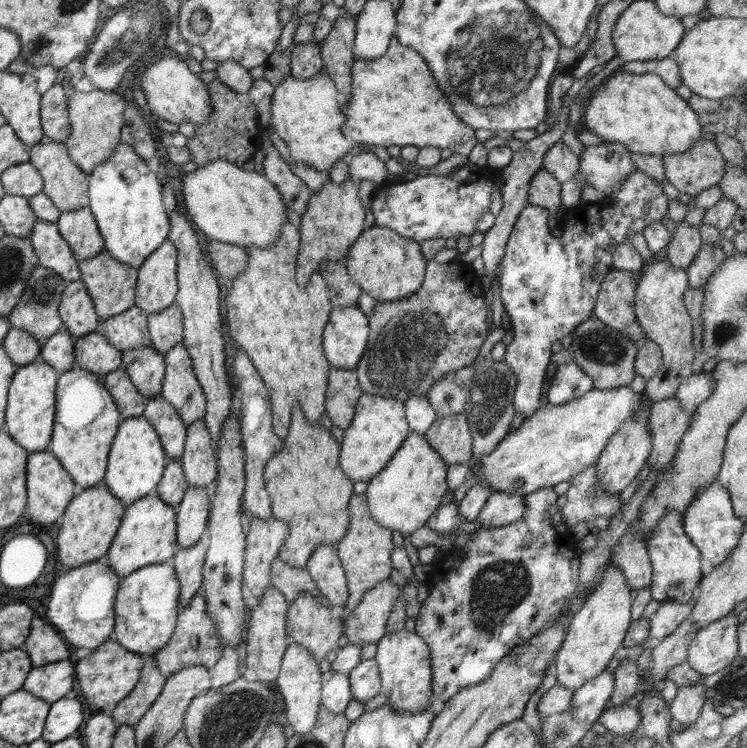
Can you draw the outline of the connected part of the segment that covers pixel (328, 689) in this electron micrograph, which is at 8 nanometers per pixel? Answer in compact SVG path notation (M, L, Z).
M331 673L325 677L321 688L322 707L336 714L344 714L348 702L352 699L347 674Z

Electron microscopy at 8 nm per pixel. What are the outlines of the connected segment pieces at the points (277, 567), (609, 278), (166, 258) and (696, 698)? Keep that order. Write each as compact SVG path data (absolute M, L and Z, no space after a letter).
M276 557L270 567L271 583L285 596L290 604L299 594L308 593L315 597L320 594L314 579L306 567L299 569Z
M612 269L602 281L593 314L635 343L645 332L635 315L635 290L641 271Z
M166 239L137 269L135 305L148 315L175 302L177 295L177 248Z
M702 683L678 688L676 697L669 705L673 720L678 721L684 728L693 725L704 706L705 690L706 687Z

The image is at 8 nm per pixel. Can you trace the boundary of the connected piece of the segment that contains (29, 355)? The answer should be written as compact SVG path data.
M11 327L1 344L12 362L19 367L39 358L41 345L32 333Z

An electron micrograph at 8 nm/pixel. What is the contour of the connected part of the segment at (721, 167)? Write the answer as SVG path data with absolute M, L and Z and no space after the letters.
M702 137L687 151L662 157L666 180L680 193L692 197L709 186L717 186L726 172L727 160L716 143Z

